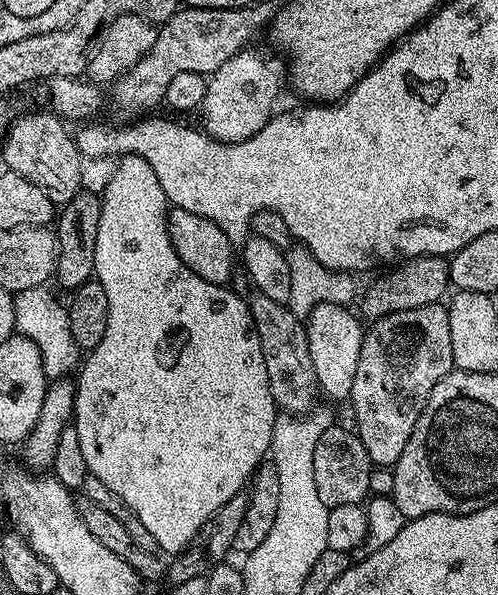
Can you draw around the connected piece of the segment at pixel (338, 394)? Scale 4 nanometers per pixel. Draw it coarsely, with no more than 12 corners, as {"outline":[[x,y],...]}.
{"outline":[[341,304],[306,317],[321,393],[347,401],[365,329]]}

